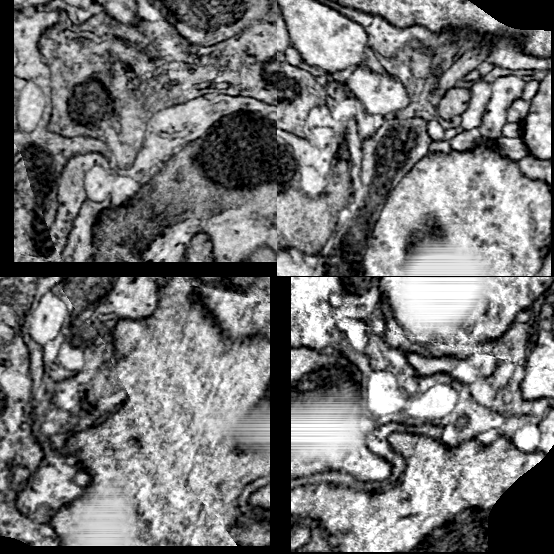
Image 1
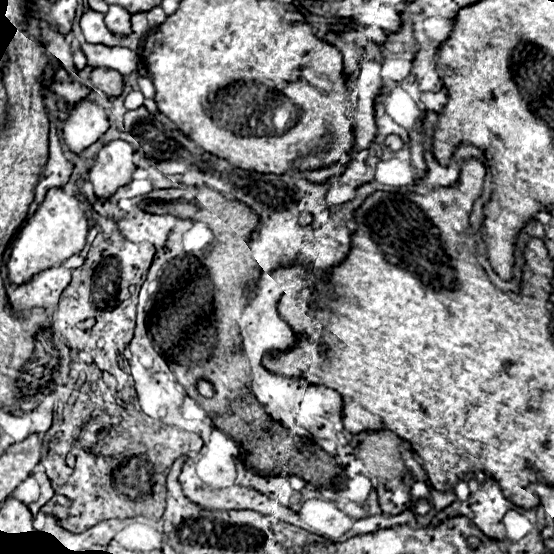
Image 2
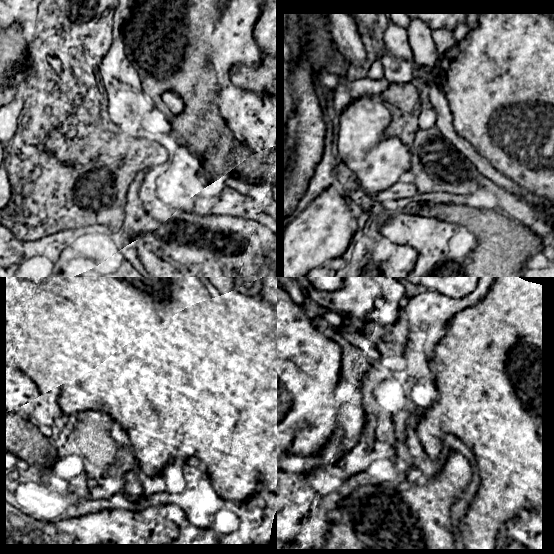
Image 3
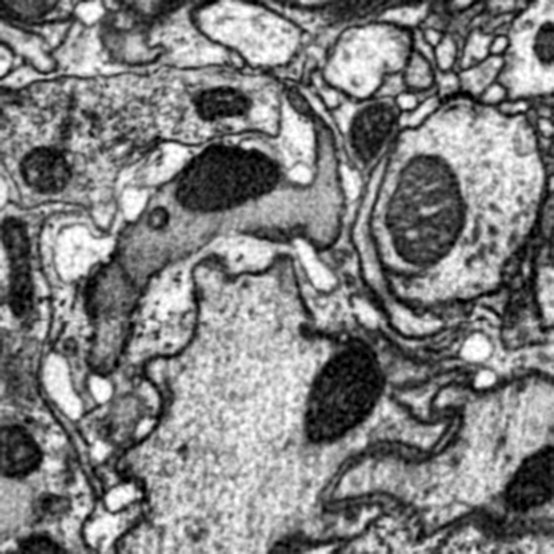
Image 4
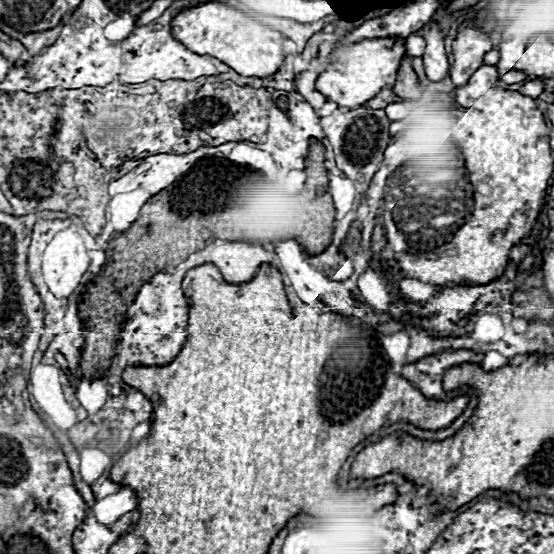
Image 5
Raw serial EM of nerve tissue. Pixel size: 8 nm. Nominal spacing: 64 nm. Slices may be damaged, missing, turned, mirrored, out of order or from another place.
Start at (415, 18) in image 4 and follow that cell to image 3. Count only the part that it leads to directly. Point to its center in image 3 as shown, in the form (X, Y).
(343, 98)

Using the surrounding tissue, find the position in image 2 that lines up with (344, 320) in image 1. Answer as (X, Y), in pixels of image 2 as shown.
(327, 209)

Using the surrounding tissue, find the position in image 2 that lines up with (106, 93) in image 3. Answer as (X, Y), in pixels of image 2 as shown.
(135, 383)

